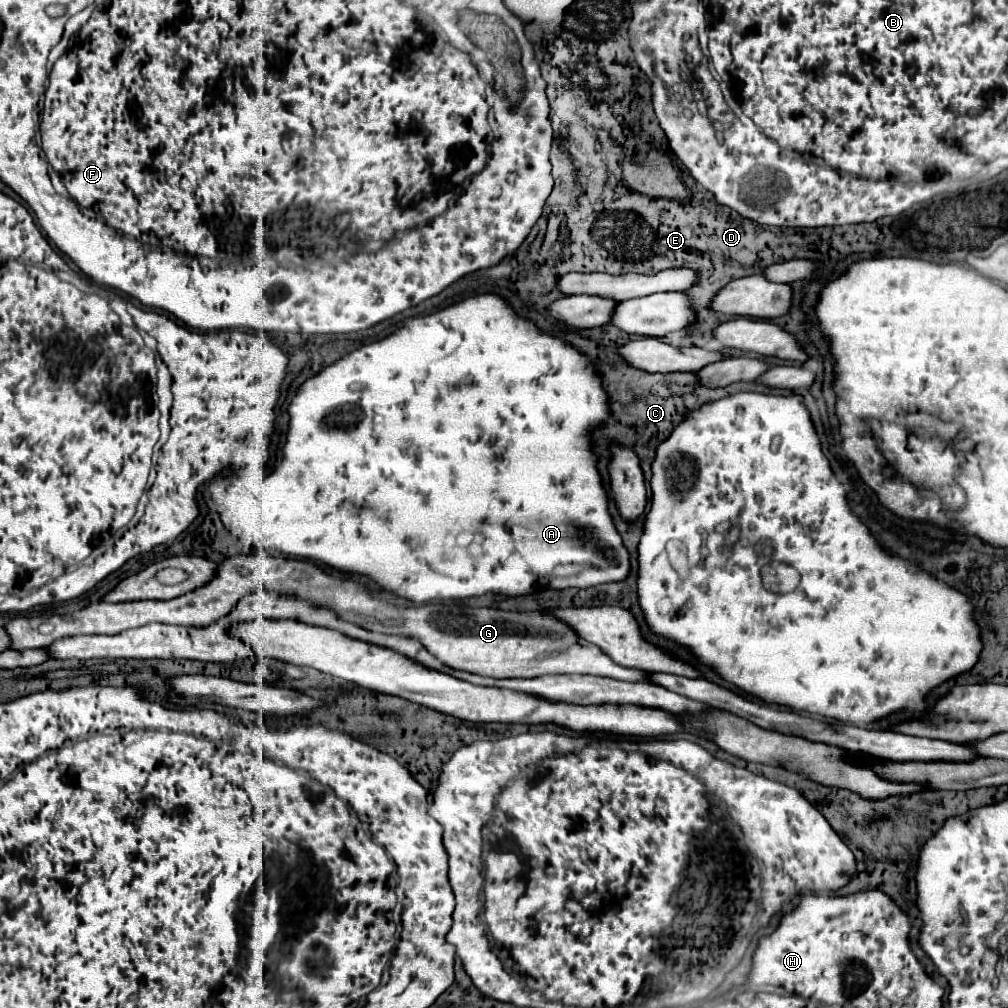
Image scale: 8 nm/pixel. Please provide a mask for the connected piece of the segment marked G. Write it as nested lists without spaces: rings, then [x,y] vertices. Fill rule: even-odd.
[[[266,550],[256,554],[238,554],[224,558],[214,578],[178,598],[172,600],[134,600],[134,602],[92,602],[72,614],[54,616],[14,616],[4,624],[14,650],[42,648],[50,642],[76,636],[78,630],[114,630],[114,634],[144,626],[148,622],[164,624],[190,624],[206,626],[220,616],[228,614],[242,594],[248,594],[254,586],[274,586],[274,590],[302,590],[310,598],[318,598],[324,606],[334,606],[340,618],[358,622],[370,630],[382,630],[386,634],[414,634],[426,650],[438,654],[442,662],[456,670],[470,670],[482,676],[494,678],[532,678],[544,674],[594,674],[618,680],[648,682],[648,672],[636,668],[624,668],[612,662],[598,646],[586,642],[576,630],[570,630],[562,620],[550,612],[506,612],[498,608],[476,608],[454,600],[434,600],[420,606],[396,606],[372,596],[370,588],[358,582],[358,576],[338,572],[330,566],[316,564],[312,560],[270,556]],[[36,640],[36,642],[24,642]]]

